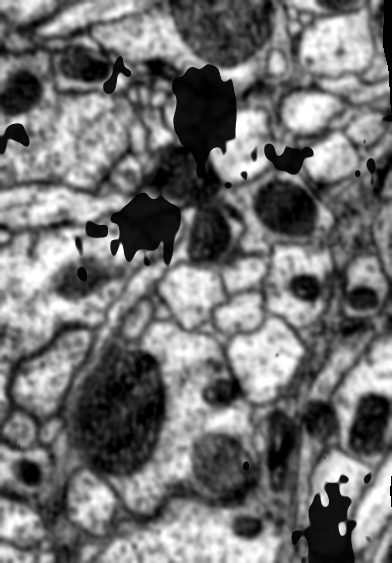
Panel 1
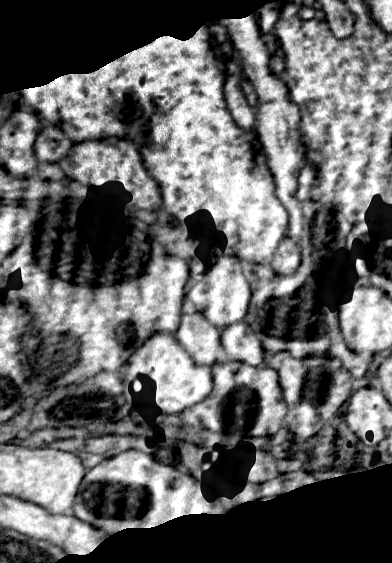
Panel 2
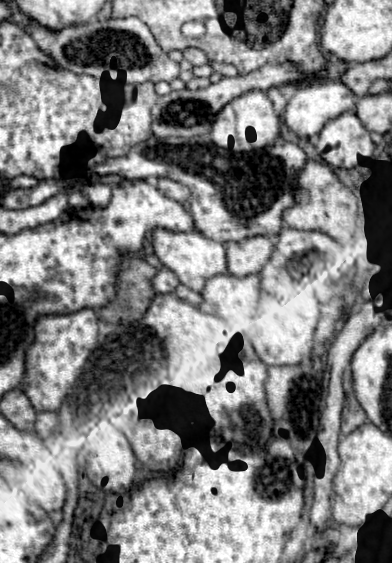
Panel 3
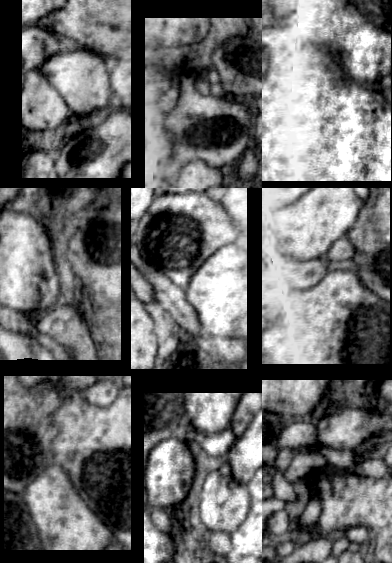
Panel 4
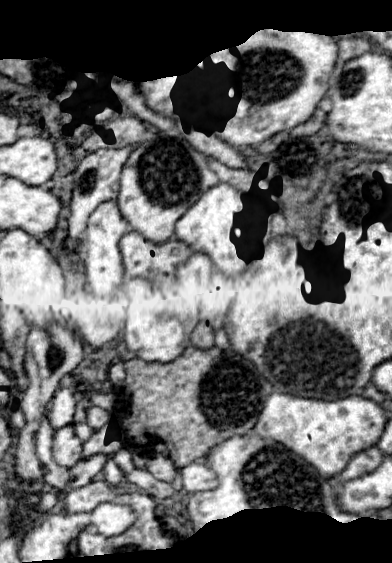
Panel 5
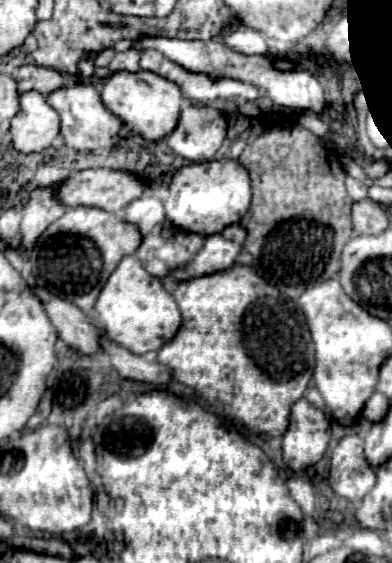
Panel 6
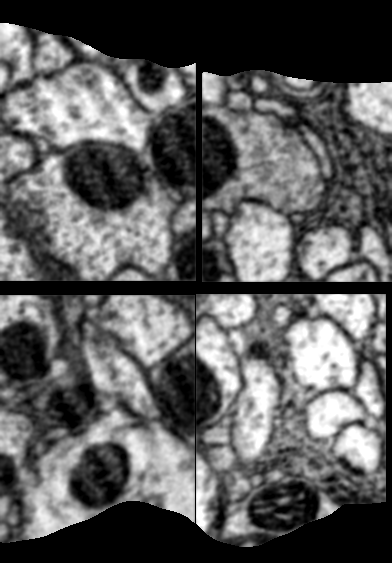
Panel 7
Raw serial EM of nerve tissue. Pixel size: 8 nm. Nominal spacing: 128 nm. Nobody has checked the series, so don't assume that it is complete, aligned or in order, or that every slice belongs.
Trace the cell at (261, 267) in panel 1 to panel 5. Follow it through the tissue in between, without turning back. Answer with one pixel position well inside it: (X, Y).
(139, 255)

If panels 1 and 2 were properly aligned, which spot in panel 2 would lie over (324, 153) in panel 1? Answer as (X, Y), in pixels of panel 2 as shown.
(377, 416)

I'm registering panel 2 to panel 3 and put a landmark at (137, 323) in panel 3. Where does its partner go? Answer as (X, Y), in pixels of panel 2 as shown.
(152, 238)

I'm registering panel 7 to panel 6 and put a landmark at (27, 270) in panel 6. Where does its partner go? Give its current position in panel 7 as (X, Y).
(190, 440)

